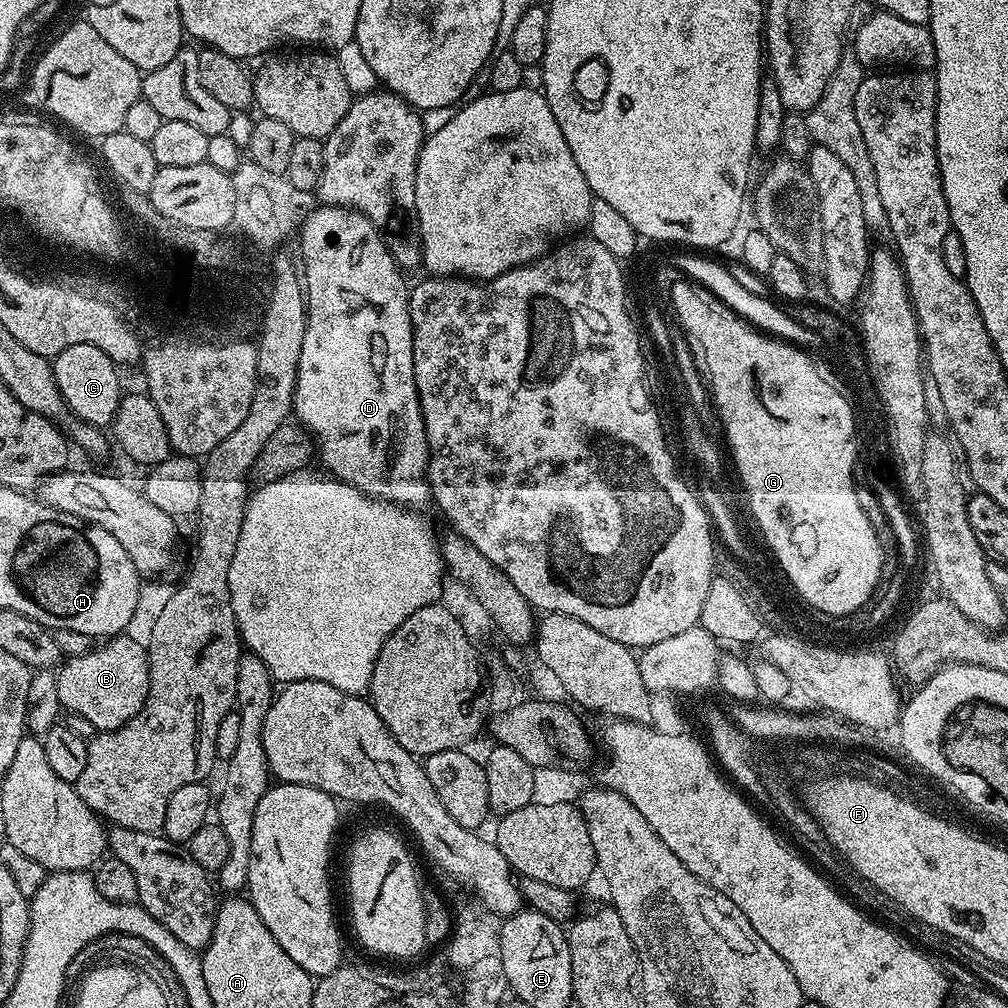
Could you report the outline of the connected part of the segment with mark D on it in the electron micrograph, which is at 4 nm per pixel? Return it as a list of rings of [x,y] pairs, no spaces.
[[[320,206],[317,209],[317,212],[309,214],[308,221],[306,221],[306,216],[298,228],[298,231],[300,230],[300,256],[304,259],[302,284],[306,289],[308,325],[306,334],[302,338],[302,354],[296,375],[296,393],[292,399],[295,419],[314,437],[315,443],[318,445],[318,460],[320,456],[321,462],[324,463],[323,471],[325,473],[354,486],[359,492],[364,492],[370,497],[386,500],[389,504],[398,504],[413,510],[423,509],[423,504],[427,505],[431,501],[432,492],[428,488],[426,479],[428,474],[426,426],[422,418],[420,396],[416,393],[416,379],[414,378],[414,346],[412,345],[412,323],[408,309],[410,284],[404,281],[405,273],[385,246],[381,229],[377,228],[374,222],[370,222],[368,216],[362,212],[354,212],[351,208]]]

